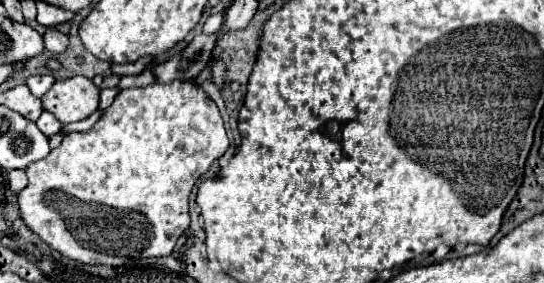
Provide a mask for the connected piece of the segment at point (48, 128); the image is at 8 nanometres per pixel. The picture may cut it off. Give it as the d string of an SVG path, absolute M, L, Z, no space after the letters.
M44 111L42 115L40 115L40 119L36 121L36 125L38 125L38 129L44 133L44 135L54 135L54 133L58 133L60 129L62 129L62 123L52 115L52 113L48 113L48 111Z

